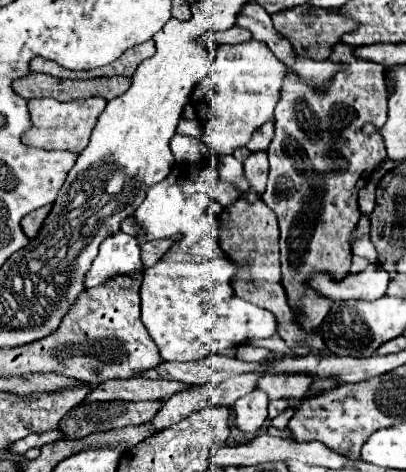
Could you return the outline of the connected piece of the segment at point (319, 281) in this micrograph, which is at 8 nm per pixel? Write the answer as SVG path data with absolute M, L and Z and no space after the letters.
M370 264L362 273L348 275L344 281L332 281L328 273L312 273L310 287L332 301L364 299L372 301L386 295L390 275L380 265Z

